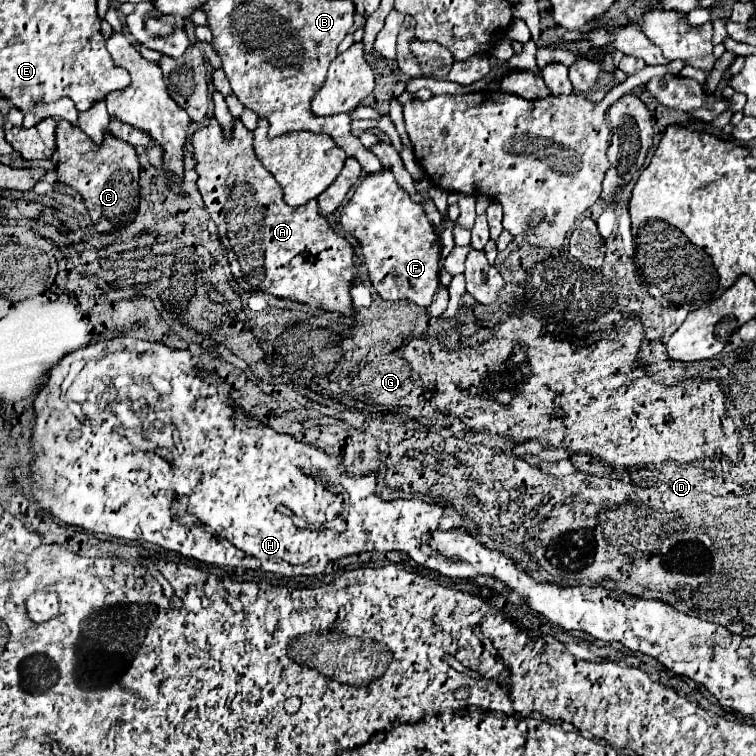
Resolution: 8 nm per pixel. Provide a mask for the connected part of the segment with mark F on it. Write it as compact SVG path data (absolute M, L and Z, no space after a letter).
M383 170L379 176L367 176L359 182L353 198L343 206L339 222L353 238L357 238L373 288L383 300L409 300L423 308L433 302L439 288L437 264L441 258L441 240L427 220L423 206L409 200L407 192L399 188L391 172Z

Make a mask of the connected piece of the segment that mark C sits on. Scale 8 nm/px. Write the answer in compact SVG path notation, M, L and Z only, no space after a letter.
M59 120L57 158L57 180L75 188L83 196L83 204L99 234L113 232L135 220L139 208L139 160L135 148L123 144L123 140L115 140L109 132L103 146L97 146L83 130Z

